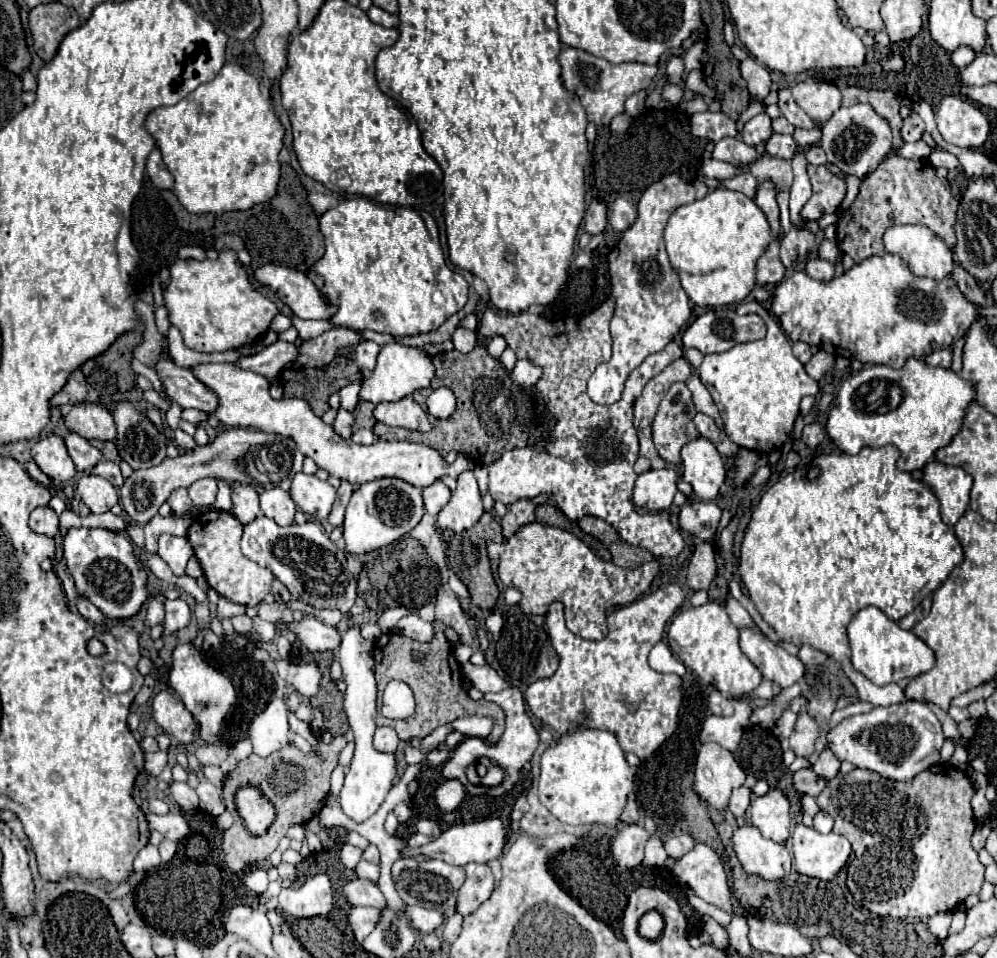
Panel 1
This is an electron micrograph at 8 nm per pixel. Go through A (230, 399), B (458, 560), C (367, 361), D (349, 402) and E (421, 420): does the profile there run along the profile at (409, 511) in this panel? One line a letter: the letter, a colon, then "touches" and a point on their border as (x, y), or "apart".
A: touches (391, 477)
B: apart
C: apart
D: apart
E: apart

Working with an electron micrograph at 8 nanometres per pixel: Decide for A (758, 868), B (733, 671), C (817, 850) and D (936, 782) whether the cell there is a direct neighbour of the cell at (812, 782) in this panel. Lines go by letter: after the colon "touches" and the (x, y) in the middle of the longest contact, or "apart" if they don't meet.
A: apart
B: apart
C: apart
D: touches (822, 790)

